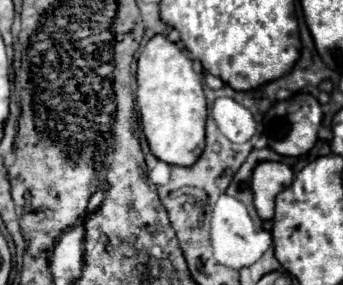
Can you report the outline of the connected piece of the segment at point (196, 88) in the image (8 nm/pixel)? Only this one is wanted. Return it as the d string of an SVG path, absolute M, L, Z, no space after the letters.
M158 34L144 46L144 50L138 58L136 80L138 80L136 104L140 108L142 130L144 130L144 136L148 140L152 154L166 164L190 168L200 158L200 154L204 152L204 124L206 124L208 108L206 108L204 90L202 90L202 76L194 72L192 60L186 56L186 52L182 52L166 36Z

